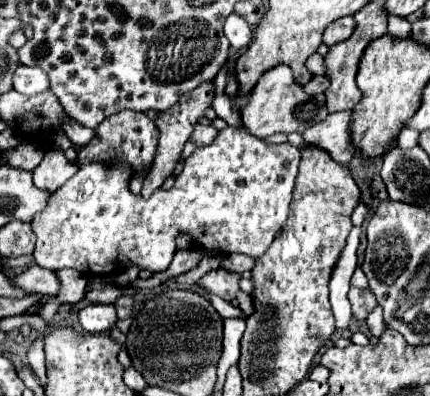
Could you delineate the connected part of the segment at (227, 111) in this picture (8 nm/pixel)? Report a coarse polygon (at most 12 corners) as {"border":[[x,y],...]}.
{"border":[[226,67],[214,79],[212,107],[220,119],[240,127],[238,111],[226,95]]}

